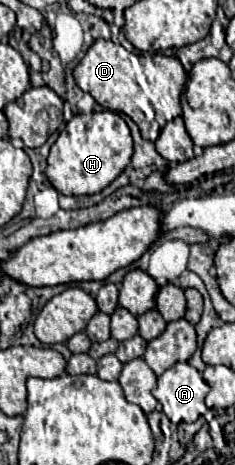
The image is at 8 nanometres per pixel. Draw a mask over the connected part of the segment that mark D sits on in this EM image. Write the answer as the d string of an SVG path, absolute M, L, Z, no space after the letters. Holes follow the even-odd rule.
M100 38L90 46L90 50L76 64L72 74L74 74L76 84L84 92L92 94L92 98L100 106L114 110L114 112L124 112L126 116L130 116L138 124L142 138L146 138L146 140L154 142L160 135L162 126L182 114L180 94L186 84L186 72L178 58L162 56L162 54L140 54L139 56L122 48L120 44L114 44L112 40ZM142 94L152 104L158 122L154 120L152 108L148 106L148 110L146 110L146 106L142 102L144 100Z

